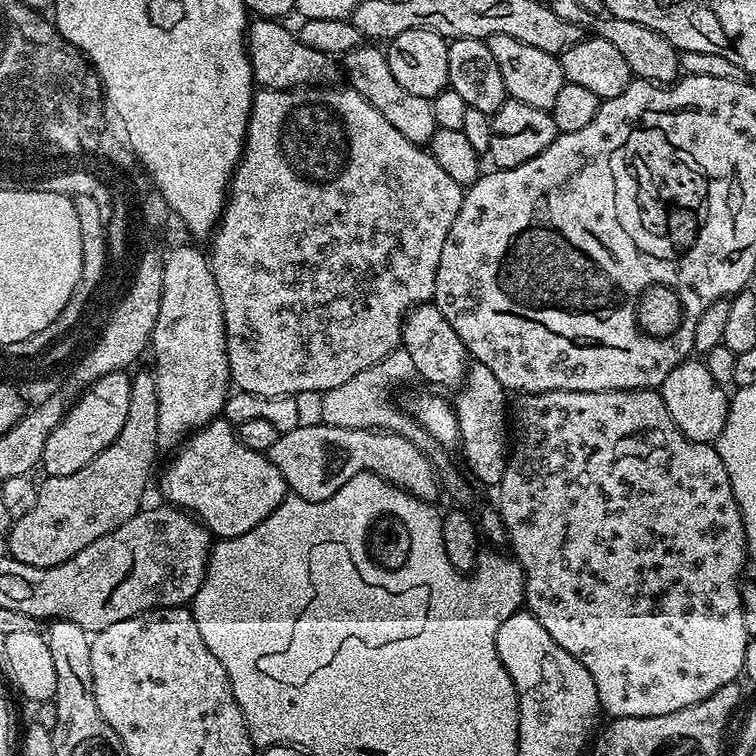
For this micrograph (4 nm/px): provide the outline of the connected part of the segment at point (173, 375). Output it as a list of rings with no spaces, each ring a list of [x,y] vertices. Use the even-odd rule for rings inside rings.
[[[184,244],[164,256],[162,278],[162,306],[158,306],[158,322],[154,322],[154,334],[150,356],[156,359],[154,375],[158,394],[158,434],[161,449],[175,449],[185,438],[205,428],[211,420],[223,413],[230,395],[232,371],[226,354],[226,334],[222,318],[222,302],[218,298],[218,286],[214,282],[212,266],[207,255]]]

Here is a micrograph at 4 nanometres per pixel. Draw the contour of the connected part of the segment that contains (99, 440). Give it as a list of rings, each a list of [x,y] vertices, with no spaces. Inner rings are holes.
[[[127,371],[106,374],[88,385],[79,393],[76,405],[64,413],[62,422],[54,426],[50,438],[46,438],[46,450],[42,468],[48,476],[65,476],[82,470],[86,462],[98,458],[118,438],[122,425],[126,423],[126,410],[130,410],[130,386],[132,385]]]

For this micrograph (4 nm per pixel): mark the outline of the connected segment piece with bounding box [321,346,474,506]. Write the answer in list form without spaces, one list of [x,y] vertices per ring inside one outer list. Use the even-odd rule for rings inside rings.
[[[401,346],[392,351],[380,363],[376,363],[366,370],[359,371],[349,381],[336,386],[333,390],[324,392],[322,397],[322,421],[326,425],[341,427],[342,429],[370,429],[372,431],[386,431],[398,434],[413,442],[435,464],[441,479],[445,495],[453,499],[452,502],[460,506],[468,506],[474,498],[474,490],[467,480],[446,462],[445,451],[431,438],[429,432],[413,417],[411,413],[400,412],[392,404],[392,388],[417,379],[417,372],[410,354]]]

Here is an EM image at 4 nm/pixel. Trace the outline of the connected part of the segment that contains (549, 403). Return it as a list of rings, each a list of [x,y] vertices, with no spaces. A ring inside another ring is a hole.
[[[627,388],[626,390],[606,390],[605,392],[579,392],[578,390],[525,392],[517,400],[520,401],[513,408],[511,405],[510,408],[511,448],[508,453],[508,465],[498,485],[498,491],[500,491],[498,511],[504,523],[507,543],[509,545],[512,543],[511,555],[524,572],[524,604],[527,611],[531,612],[534,618],[538,618],[538,622],[542,622],[546,634],[550,634],[550,638],[554,638],[554,642],[558,642],[558,646],[562,646],[562,650],[566,650],[566,654],[578,658],[578,662],[582,662],[582,666],[586,666],[586,670],[590,670],[590,678],[594,678],[594,686],[598,686],[601,709],[612,718],[617,716],[646,718],[647,716],[674,714],[686,706],[694,706],[698,702],[710,698],[710,694],[722,690],[722,686],[733,683],[737,679],[736,675],[741,675],[744,672],[744,659],[750,639],[746,634],[746,625],[742,619],[742,598],[740,597],[742,583],[740,571],[743,570],[744,563],[749,563],[750,557],[742,514],[738,502],[734,498],[734,490],[730,486],[730,474],[726,474],[726,466],[722,466],[722,458],[716,453],[715,447],[712,444],[694,442],[679,432],[674,418],[670,418],[670,410],[666,410],[666,402],[660,397],[659,391],[654,388]]]

